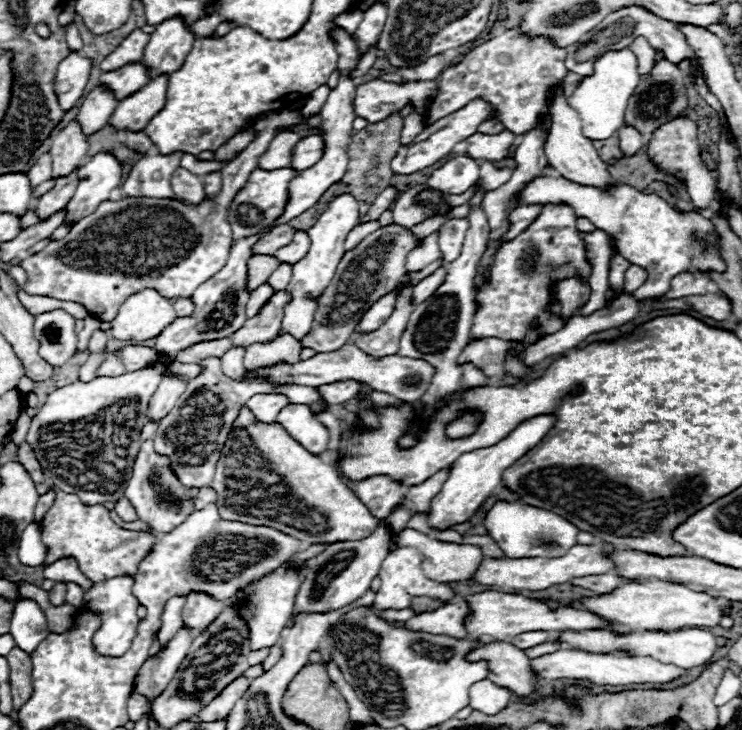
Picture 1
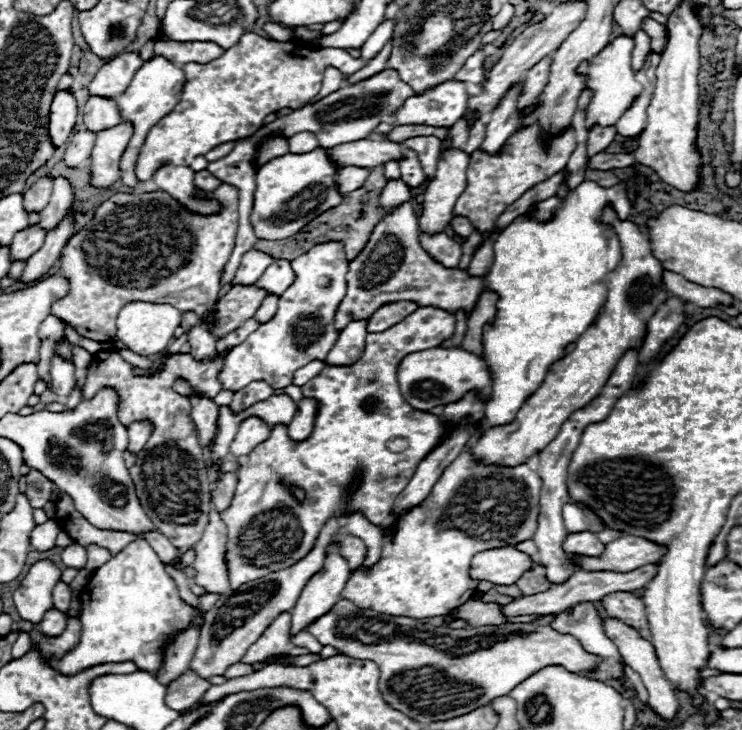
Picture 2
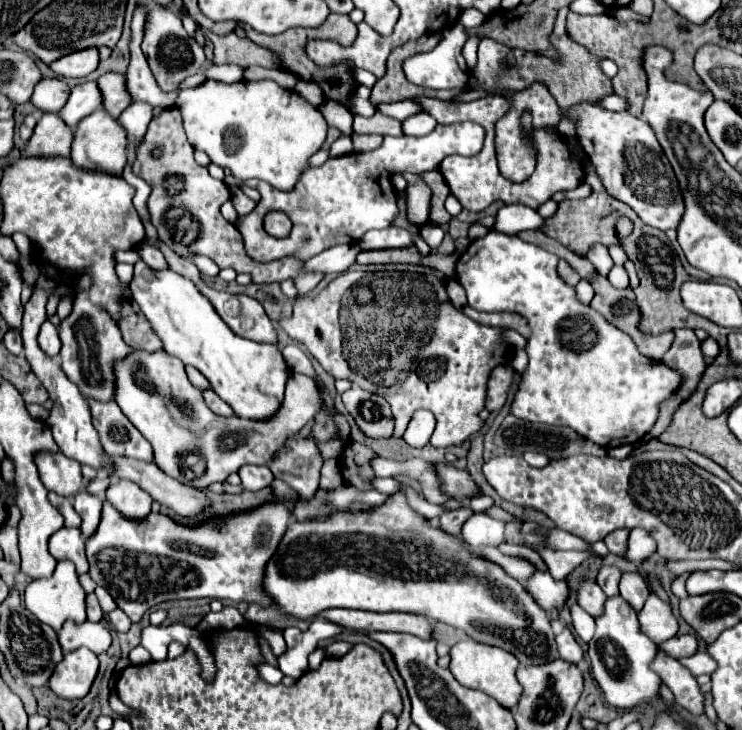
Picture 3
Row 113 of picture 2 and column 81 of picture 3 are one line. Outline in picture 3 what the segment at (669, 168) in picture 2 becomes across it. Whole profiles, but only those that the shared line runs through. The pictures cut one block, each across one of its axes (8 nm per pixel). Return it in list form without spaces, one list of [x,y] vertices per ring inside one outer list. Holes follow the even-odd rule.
[[[78,648],[64,656],[56,666],[48,686],[68,700],[84,698],[90,692],[90,686],[98,674],[98,658],[88,648]]]

